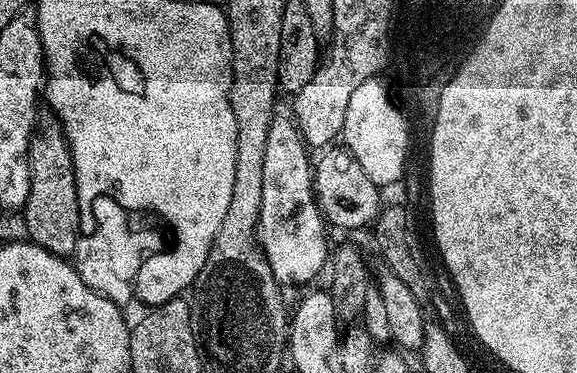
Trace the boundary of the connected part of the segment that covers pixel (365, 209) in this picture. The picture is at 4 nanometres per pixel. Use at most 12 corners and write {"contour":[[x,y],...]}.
{"contour":[[343,145],[314,162],[327,225],[360,230],[382,209],[381,187]]}

